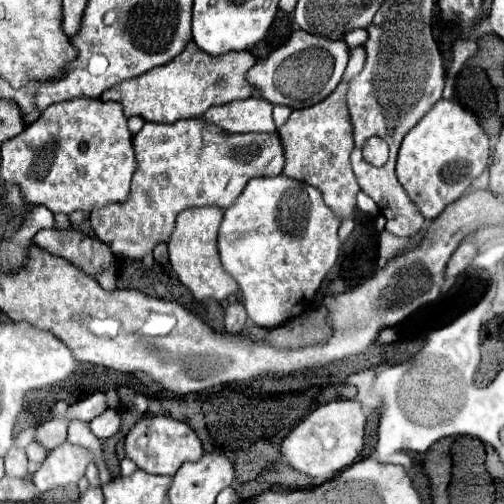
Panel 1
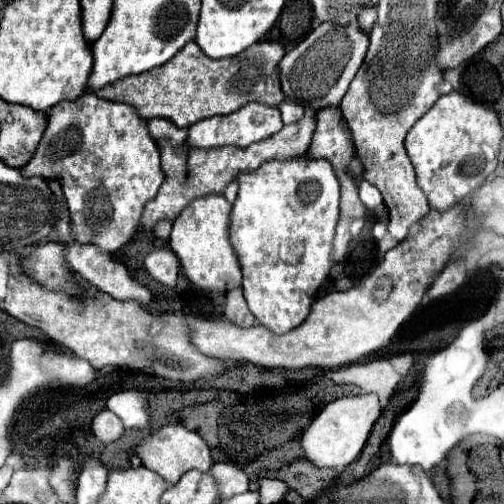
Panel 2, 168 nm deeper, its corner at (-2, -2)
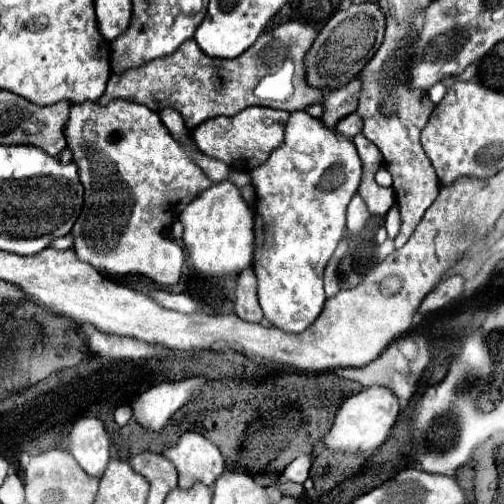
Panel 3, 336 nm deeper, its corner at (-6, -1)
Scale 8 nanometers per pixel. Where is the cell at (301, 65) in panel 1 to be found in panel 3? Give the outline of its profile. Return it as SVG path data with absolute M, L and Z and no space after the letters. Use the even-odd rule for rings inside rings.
M351 1L339 9L321 29L307 55L307 81L319 89L337 89L349 83L375 55L385 37L385 13L379 3Z

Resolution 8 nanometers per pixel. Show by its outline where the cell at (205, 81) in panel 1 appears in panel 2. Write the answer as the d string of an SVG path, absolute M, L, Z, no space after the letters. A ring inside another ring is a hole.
M189 42L175 58L171 58L171 62L167 62L167 66L159 66L147 74L127 76L109 86L103 86L95 94L103 100L115 100L133 106L135 112L145 120L159 116L167 118L177 128L189 128L199 120L231 114L243 108L247 102L279 106L283 94L279 90L275 94L267 92L267 78L275 72L283 54L285 48L277 42L257 42L251 46L251 50L243 50L239 58L211 60L201 54L195 42Z

